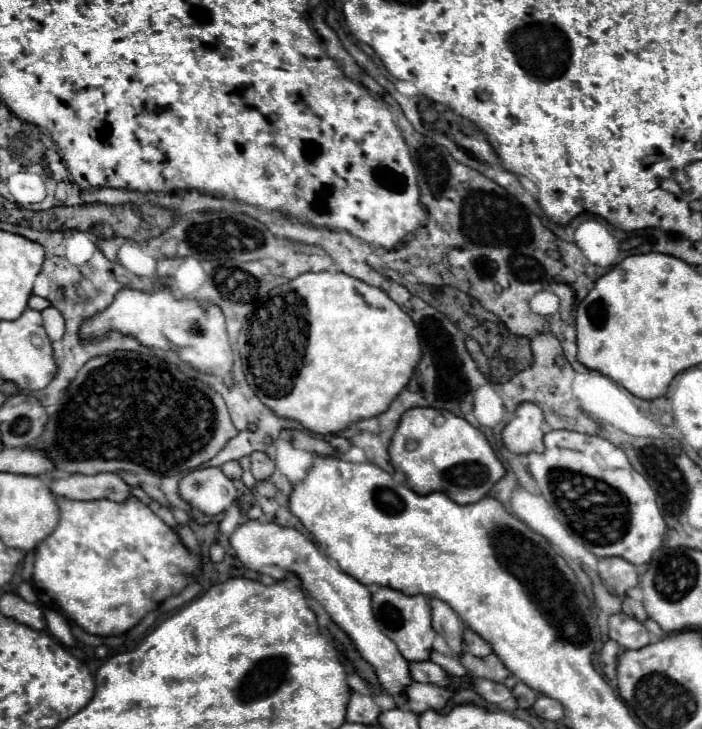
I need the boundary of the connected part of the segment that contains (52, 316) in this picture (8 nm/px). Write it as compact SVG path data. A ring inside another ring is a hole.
M48 306L48 308L42 310L42 318L44 318L44 328L48 332L48 338L52 342L60 340L64 336L64 318L62 318L62 314L54 306Z

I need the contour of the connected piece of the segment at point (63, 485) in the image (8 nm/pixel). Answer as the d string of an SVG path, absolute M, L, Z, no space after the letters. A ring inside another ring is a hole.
M102 472L94 476L70 474L70 476L54 480L52 492L56 496L64 496L70 500L108 498L112 502L126 502L132 496L130 486L114 472Z

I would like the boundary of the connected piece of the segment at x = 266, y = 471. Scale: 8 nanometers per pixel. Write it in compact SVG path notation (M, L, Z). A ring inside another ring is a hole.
M252 452L250 460L252 460L252 474L256 480L264 480L272 476L274 462L264 452Z

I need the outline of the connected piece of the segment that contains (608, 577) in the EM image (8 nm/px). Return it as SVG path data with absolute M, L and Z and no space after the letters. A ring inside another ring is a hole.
M600 558L598 574L606 588L618 596L624 596L630 588L638 584L636 566L624 558Z

